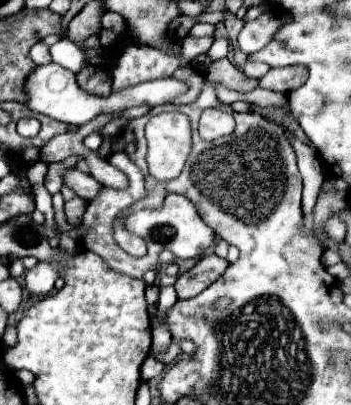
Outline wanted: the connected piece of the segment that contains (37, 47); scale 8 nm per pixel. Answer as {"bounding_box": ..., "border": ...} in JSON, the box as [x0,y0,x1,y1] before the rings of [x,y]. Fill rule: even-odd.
{"bounding_box":[32,42,52,66],"border":[[[38,42],[32,46],[32,60],[42,66],[42,64],[50,64],[52,62],[52,56],[50,56],[50,46],[44,44],[44,42]]]}

